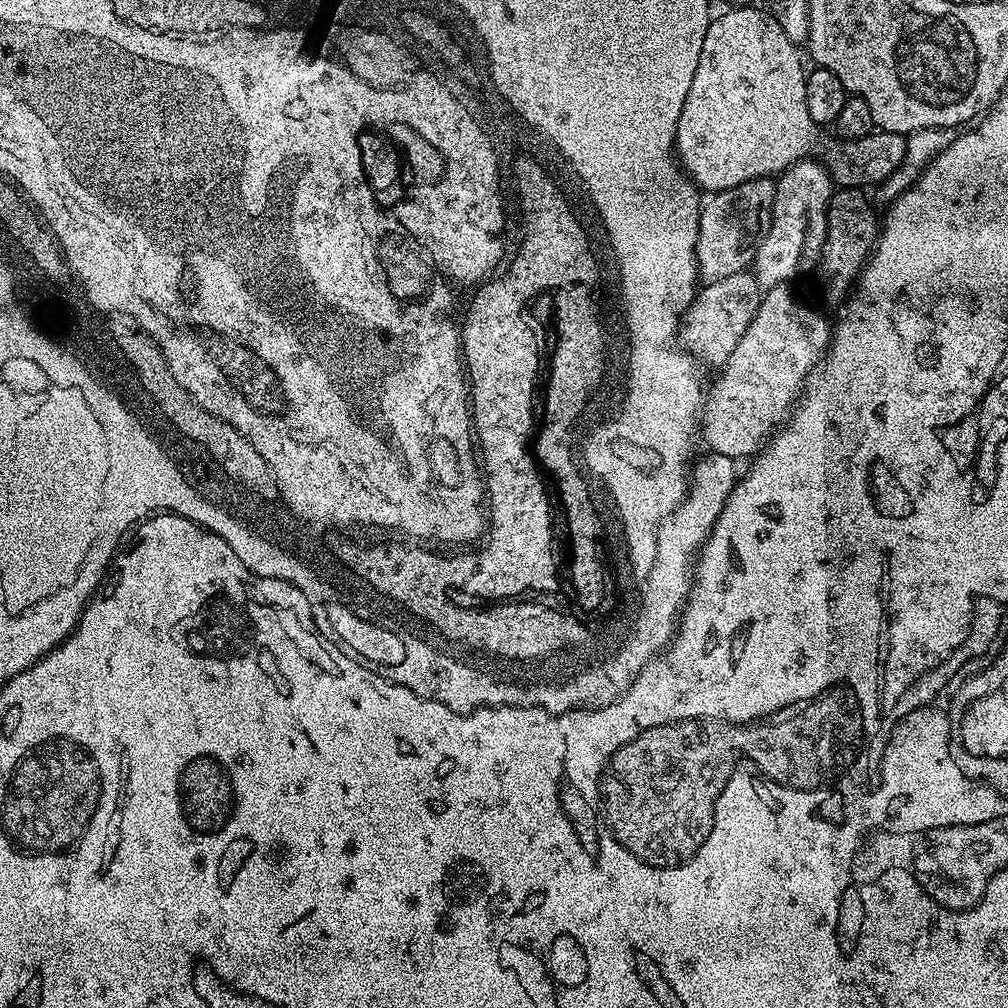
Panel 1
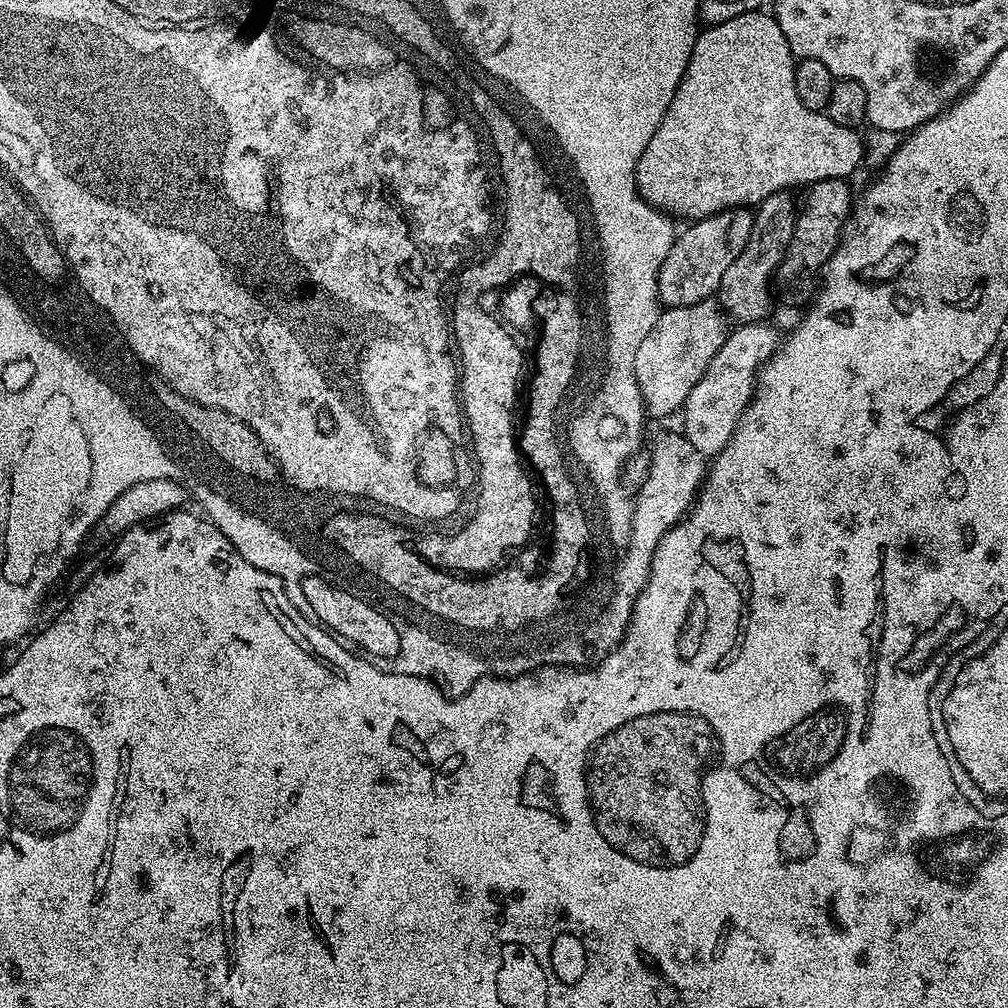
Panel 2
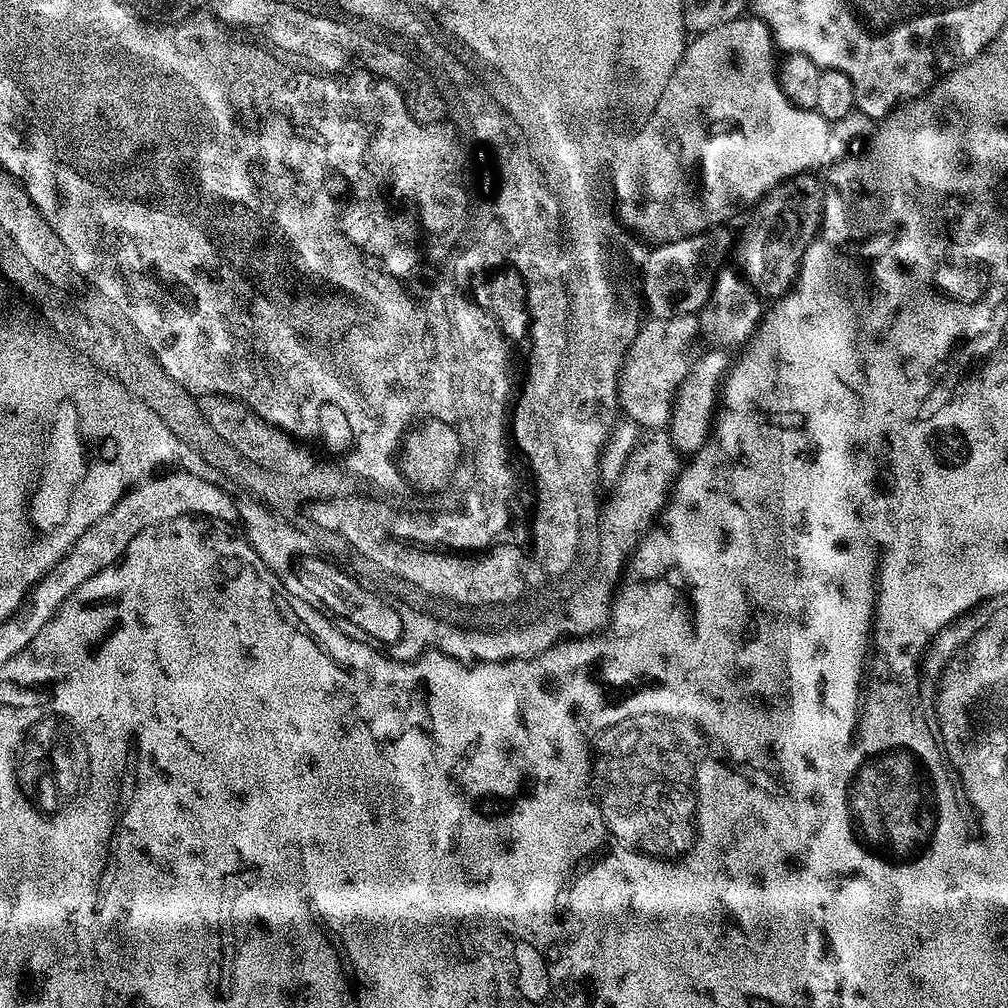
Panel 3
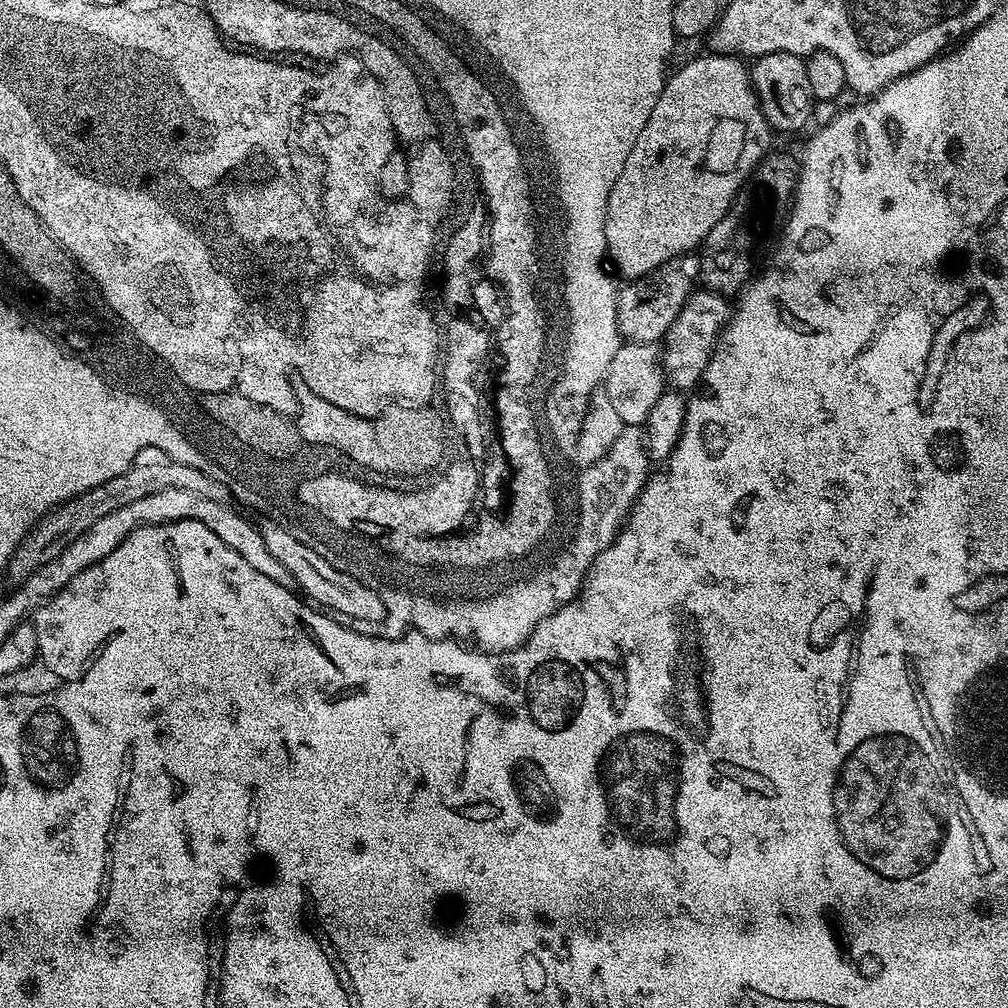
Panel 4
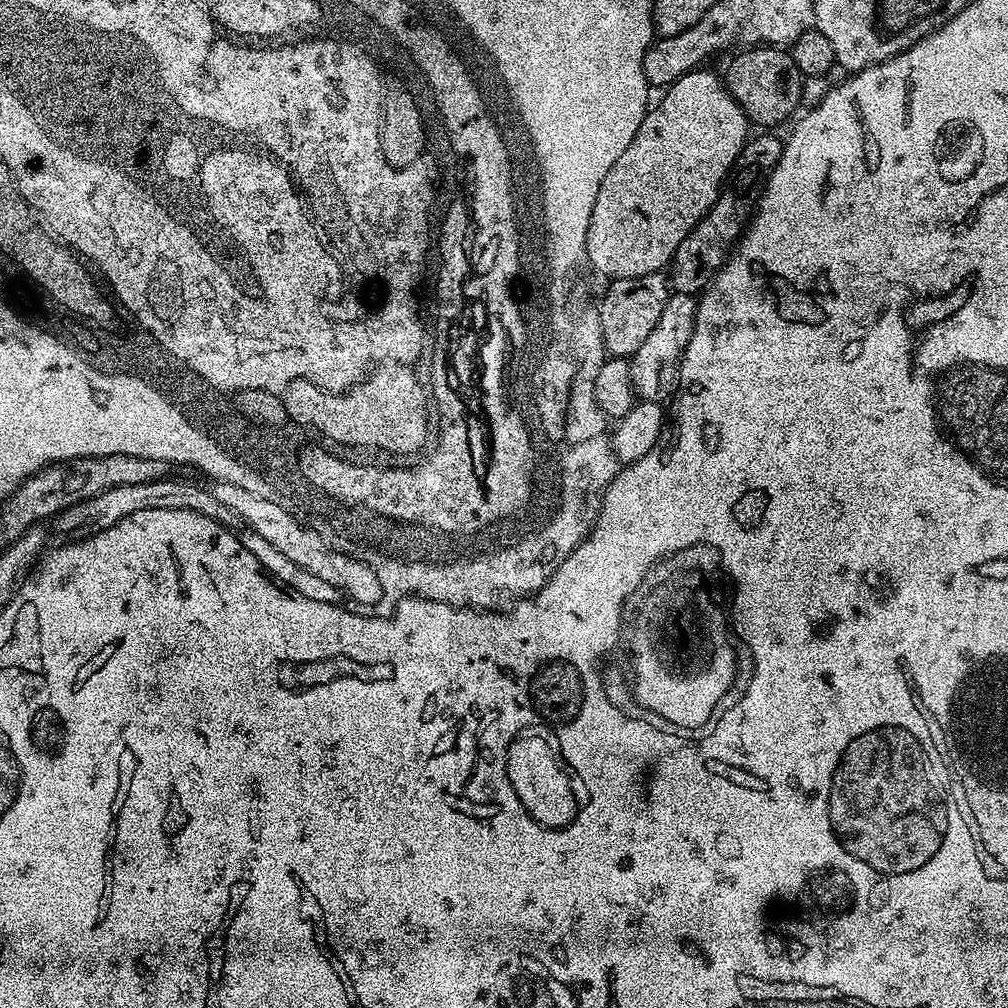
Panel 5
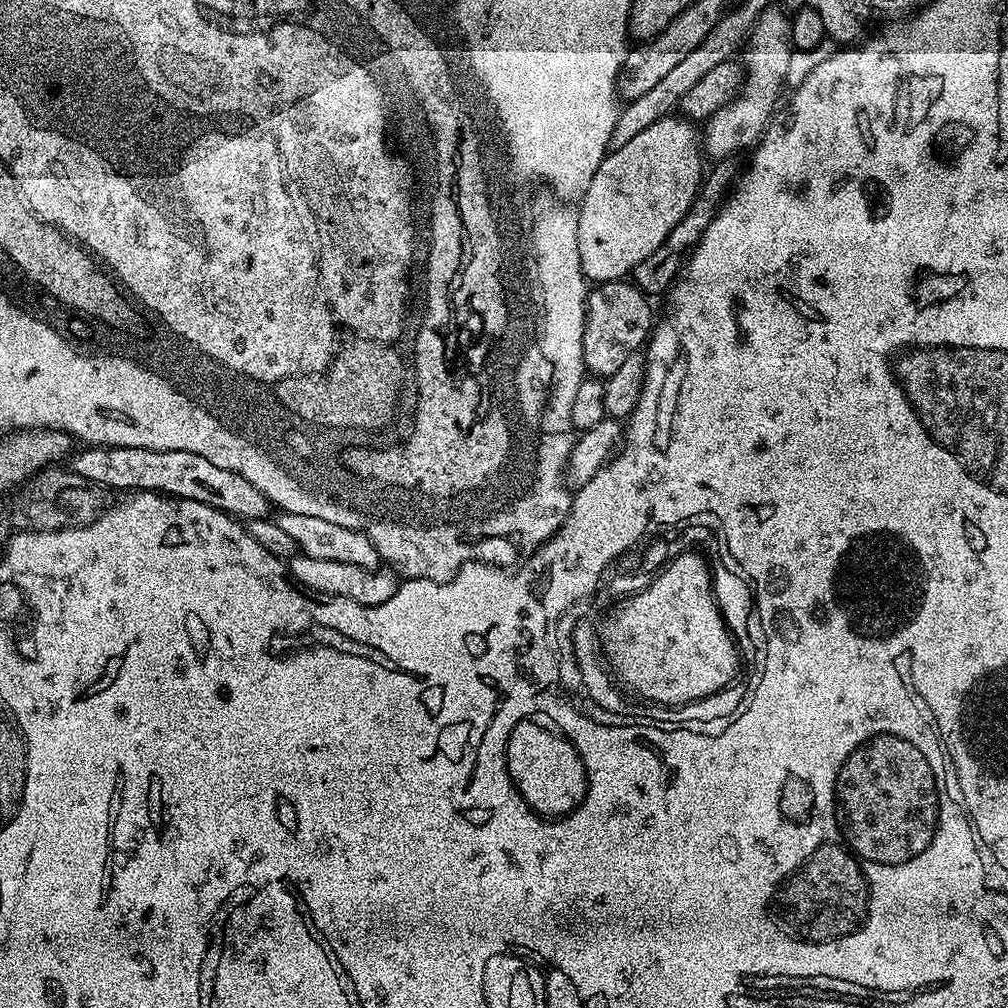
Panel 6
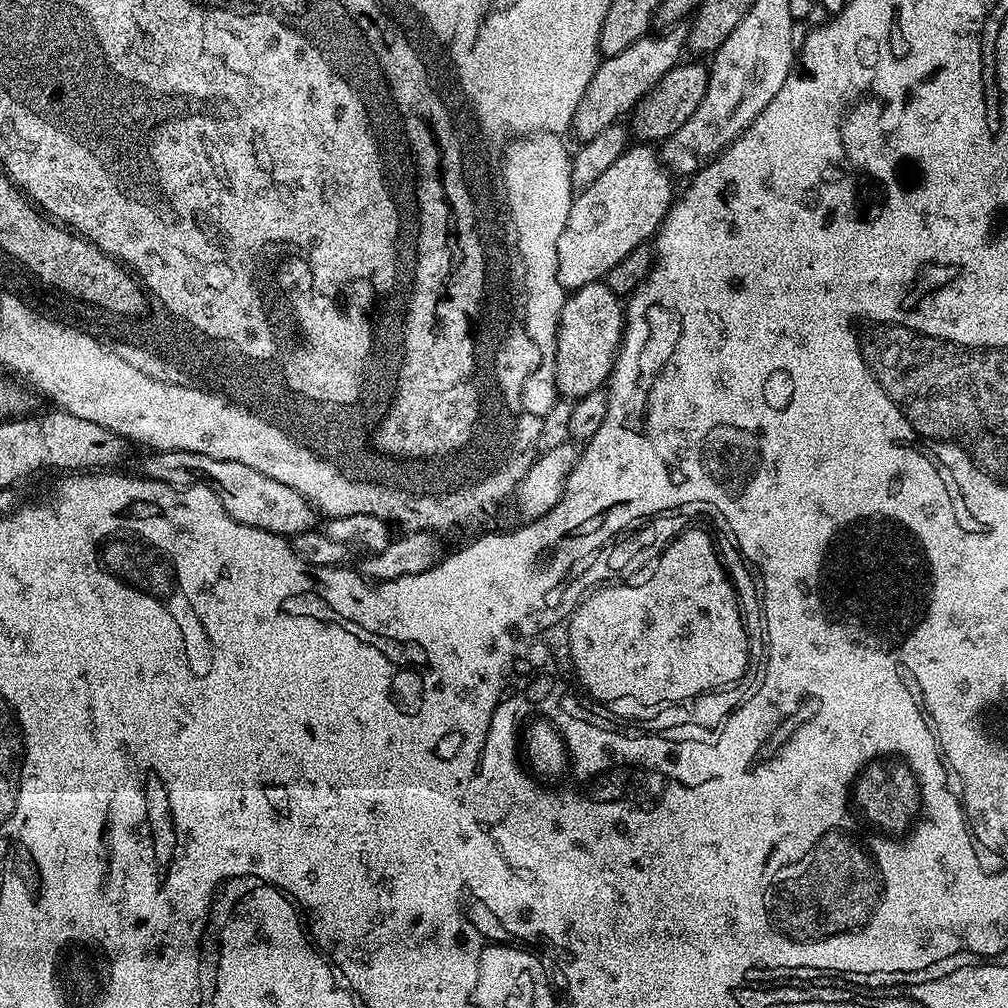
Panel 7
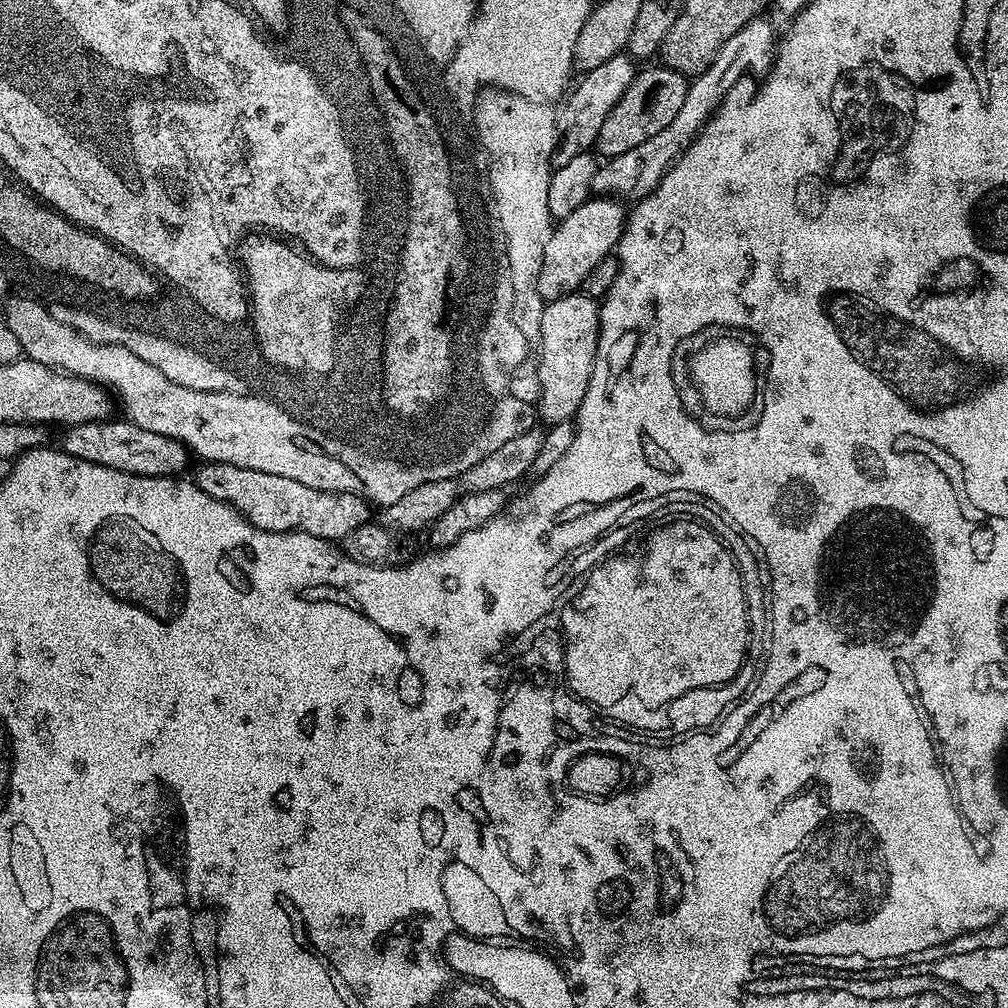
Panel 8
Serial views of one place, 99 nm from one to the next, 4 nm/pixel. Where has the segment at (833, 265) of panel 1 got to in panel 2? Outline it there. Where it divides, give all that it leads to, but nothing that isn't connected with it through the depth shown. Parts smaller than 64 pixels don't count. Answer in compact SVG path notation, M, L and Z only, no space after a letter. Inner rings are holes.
M819 180L813 184L807 185L803 189L804 197L799 197L798 211L796 213L796 229L793 237L788 241L788 246L784 251L784 259L780 261L779 268L776 269L774 277L774 296L777 301L780 300L788 308L807 309L812 303L817 291L818 281L822 276L822 269L828 263L836 245L840 243L841 235L844 231L844 223L852 214L852 205L854 203L854 192L848 189L849 181L843 180Z

